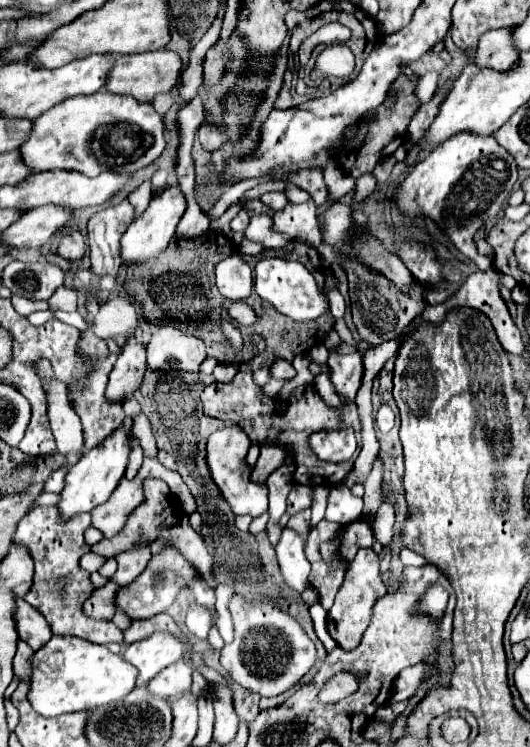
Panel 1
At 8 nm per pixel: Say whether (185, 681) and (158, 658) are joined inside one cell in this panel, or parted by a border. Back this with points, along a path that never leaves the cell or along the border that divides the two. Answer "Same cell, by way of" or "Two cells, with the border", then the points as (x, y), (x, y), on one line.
Two cells, with the border (146, 686), (162, 669), (176, 664), (176, 661), (183, 660)

